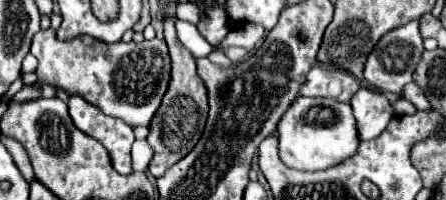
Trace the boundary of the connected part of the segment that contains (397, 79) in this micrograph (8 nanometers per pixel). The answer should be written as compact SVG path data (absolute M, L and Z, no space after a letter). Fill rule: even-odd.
M411 21L399 29L393 29L391 33L383 35L379 45L371 51L371 57L367 57L367 65L365 65L365 81L367 85L371 85L377 91L383 93L401 93L401 89L411 83L411 75L415 71L415 65L419 63L419 57L423 53L423 39L419 37L419 23Z

